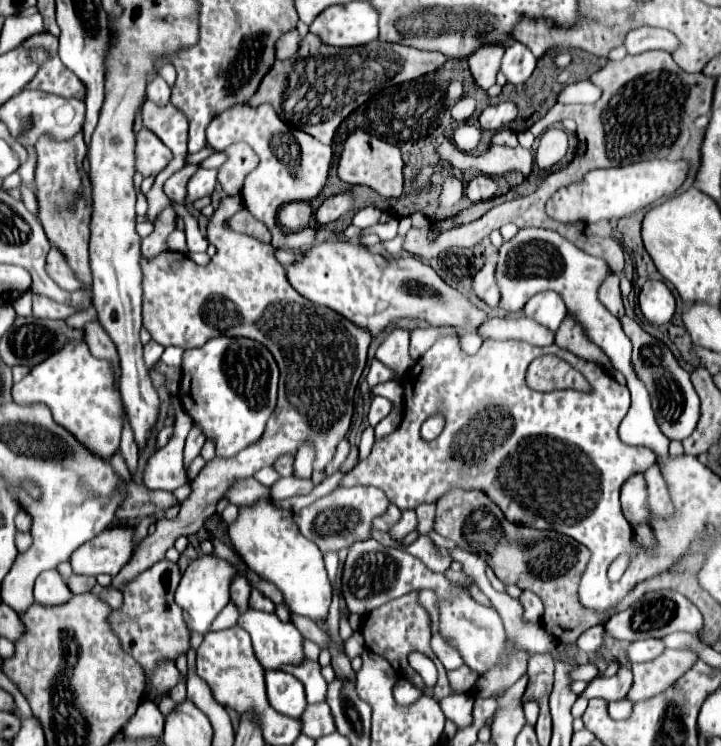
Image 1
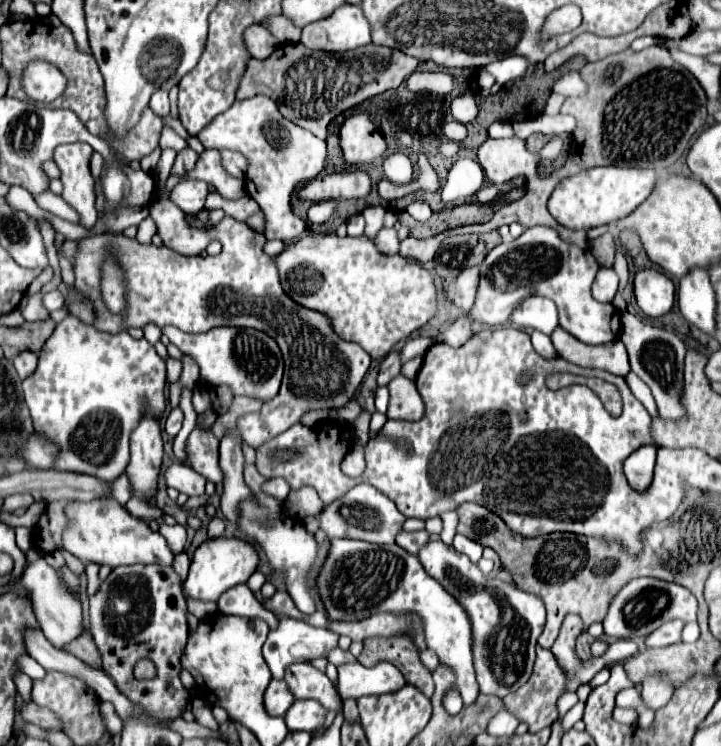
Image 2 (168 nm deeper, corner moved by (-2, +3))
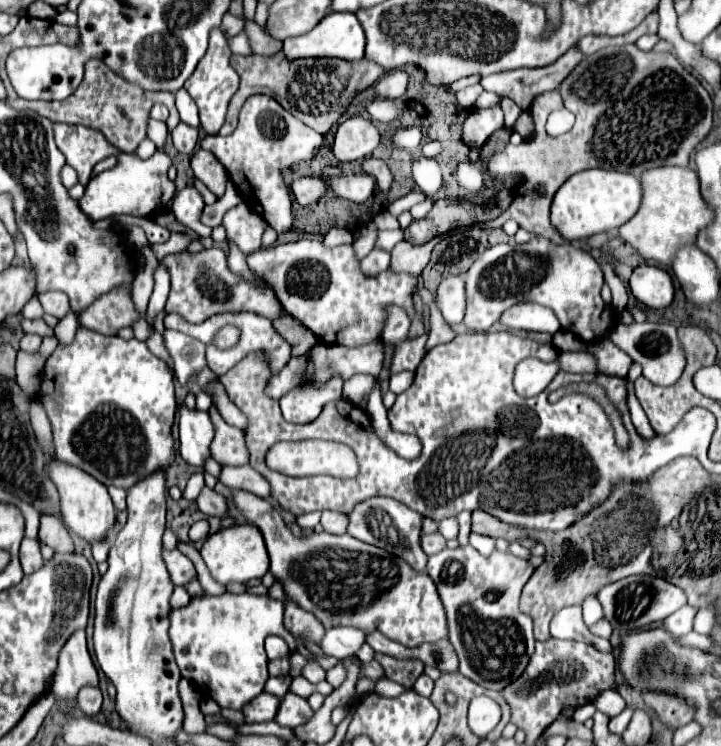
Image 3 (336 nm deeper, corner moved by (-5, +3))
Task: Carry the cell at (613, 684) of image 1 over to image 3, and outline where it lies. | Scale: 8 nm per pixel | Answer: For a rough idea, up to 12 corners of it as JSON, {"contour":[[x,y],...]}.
{"contour":[[606,690],[594,700],[596,710],[612,718],[624,710],[624,698]]}

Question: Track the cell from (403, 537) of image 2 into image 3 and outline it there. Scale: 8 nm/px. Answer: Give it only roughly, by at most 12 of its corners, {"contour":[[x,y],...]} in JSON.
{"contour":[[440,532],[422,536],[422,550],[438,554],[446,548],[446,540]]}

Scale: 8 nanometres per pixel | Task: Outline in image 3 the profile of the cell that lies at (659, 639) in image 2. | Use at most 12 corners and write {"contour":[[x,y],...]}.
{"contour":[[686,604],[664,620],[674,636],[692,632],[696,608]]}

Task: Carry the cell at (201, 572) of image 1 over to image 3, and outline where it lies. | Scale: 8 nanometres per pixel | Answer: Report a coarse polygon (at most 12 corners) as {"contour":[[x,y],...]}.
{"contour":[[254,524],[206,538],[202,554],[222,586],[262,578],[270,568]]}

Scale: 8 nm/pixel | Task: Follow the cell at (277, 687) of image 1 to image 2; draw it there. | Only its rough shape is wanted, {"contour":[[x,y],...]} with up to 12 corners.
{"contour":[[271,680],[265,706],[271,716],[285,716],[297,698],[285,680]]}

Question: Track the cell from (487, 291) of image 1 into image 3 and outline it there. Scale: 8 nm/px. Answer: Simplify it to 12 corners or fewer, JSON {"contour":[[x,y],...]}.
{"contour":[[450,276],[436,290],[448,324],[460,324],[466,308],[464,278]]}

